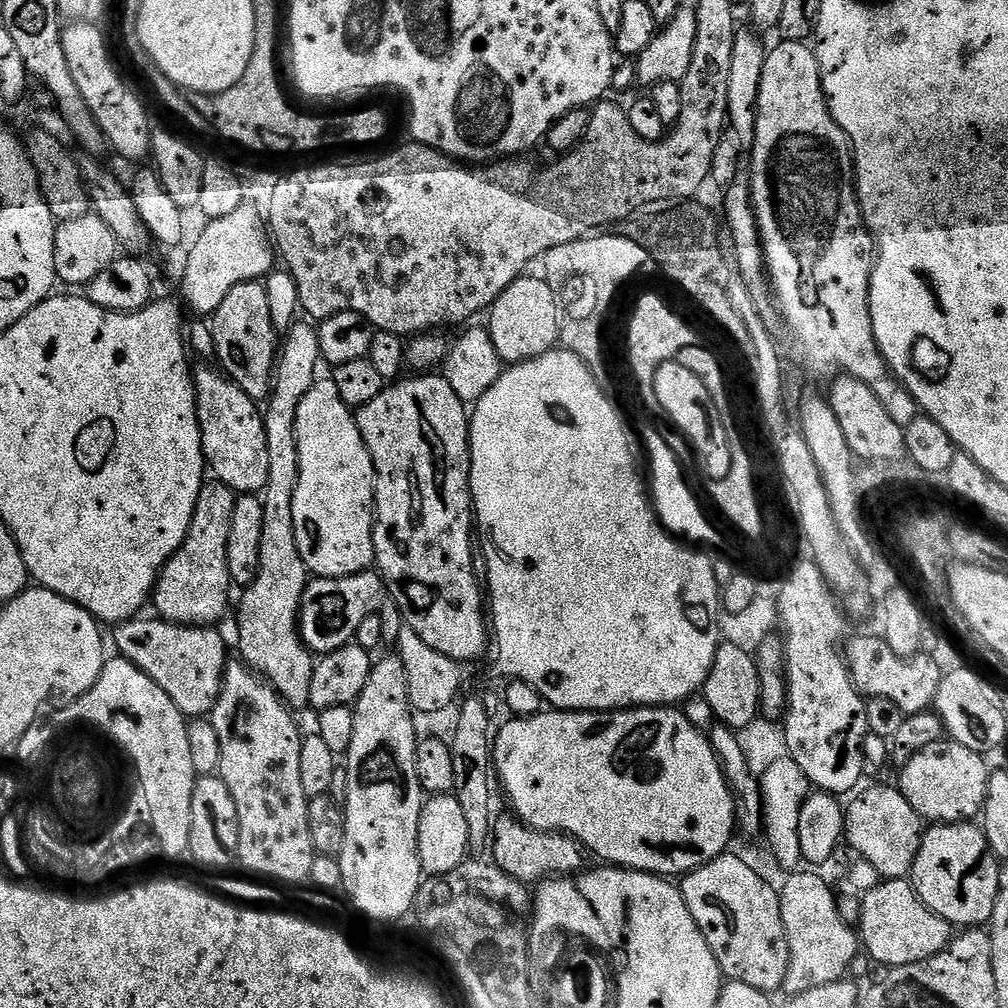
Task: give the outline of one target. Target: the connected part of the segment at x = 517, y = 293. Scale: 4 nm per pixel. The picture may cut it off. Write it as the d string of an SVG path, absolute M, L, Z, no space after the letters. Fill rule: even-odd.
M521 278L492 303L487 313L487 332L492 339L497 358L505 365L521 364L524 360L533 360L553 351L557 347L558 323L556 314L556 297L554 289L546 279L528 280Z

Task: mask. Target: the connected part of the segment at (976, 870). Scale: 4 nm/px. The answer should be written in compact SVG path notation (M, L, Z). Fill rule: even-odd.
M972 822L933 823L929 828L925 836L923 833L919 837L912 857L910 883L916 897L950 925L979 925L976 923L992 911L992 901L1002 887L997 861L986 854L983 831Z

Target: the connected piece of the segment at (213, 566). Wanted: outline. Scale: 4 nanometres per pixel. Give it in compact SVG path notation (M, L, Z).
M219 482L205 483L198 494L184 545L171 556L156 577L154 604L169 624L216 626L228 608L228 527L237 497Z

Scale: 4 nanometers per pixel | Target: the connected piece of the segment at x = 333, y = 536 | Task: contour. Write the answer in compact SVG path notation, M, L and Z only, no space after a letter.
M324 378L298 402L294 422L296 439L296 489L292 495L292 534L300 561L313 577L356 575L373 563L372 521L374 519L374 473L372 459L356 428L353 413L338 398L331 379Z

